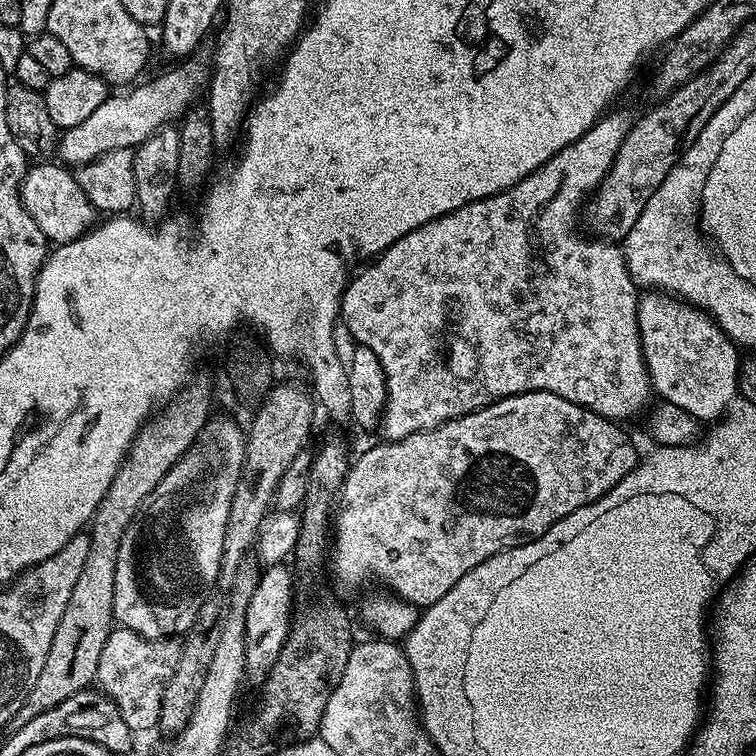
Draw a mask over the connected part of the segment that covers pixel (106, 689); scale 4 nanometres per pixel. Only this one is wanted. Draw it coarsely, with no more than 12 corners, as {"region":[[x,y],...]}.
{"region":[[113,627],[95,683],[133,733],[157,727],[175,639]]}

